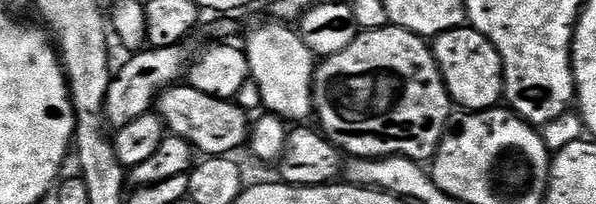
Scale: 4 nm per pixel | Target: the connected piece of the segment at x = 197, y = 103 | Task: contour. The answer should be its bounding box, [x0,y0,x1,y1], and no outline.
[156,84,252,158]

